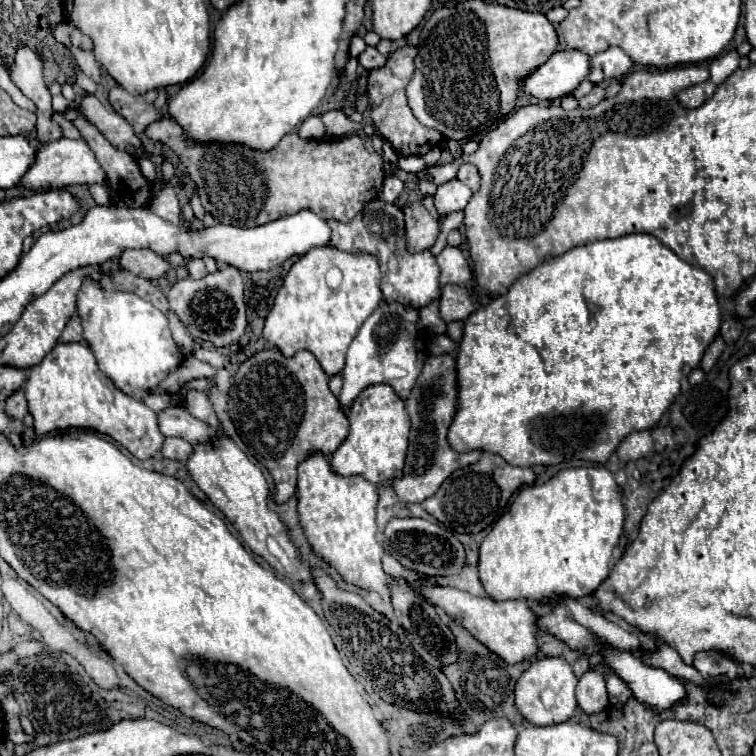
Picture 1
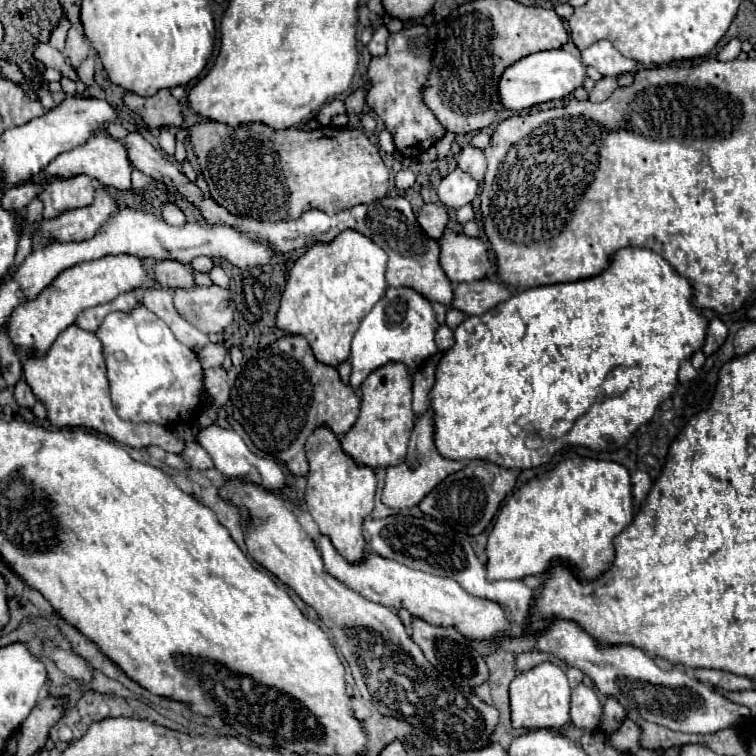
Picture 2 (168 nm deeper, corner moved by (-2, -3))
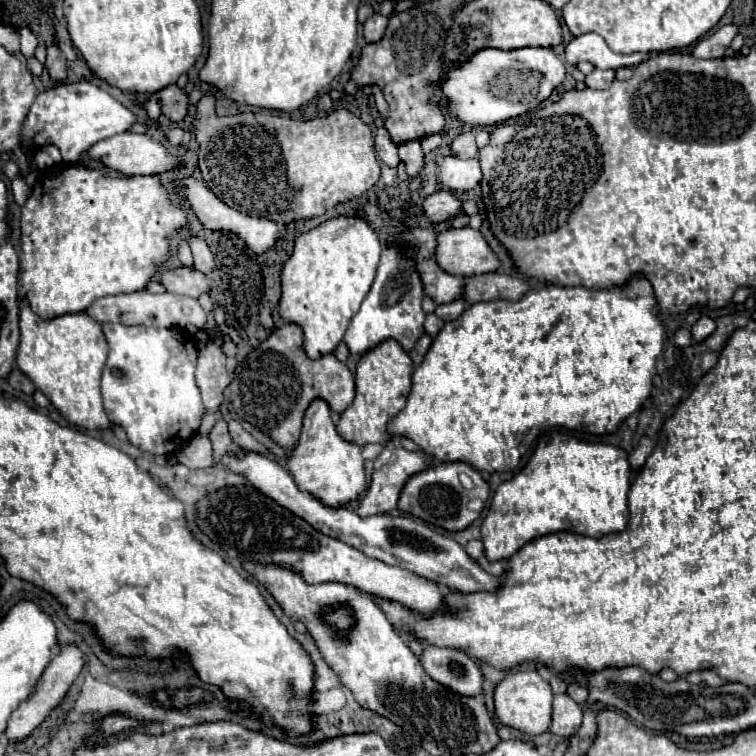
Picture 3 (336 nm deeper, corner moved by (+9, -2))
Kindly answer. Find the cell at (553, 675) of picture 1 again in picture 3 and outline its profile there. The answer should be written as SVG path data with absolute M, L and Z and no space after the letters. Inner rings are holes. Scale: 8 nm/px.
M535 668L509 672L495 688L495 714L499 722L521 730L525 734L543 734L551 724L551 702L553 692L549 682L545 682Z

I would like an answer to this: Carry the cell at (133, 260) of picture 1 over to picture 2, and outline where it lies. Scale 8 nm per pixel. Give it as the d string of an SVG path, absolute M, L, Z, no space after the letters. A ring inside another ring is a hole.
M156 261L154 265L154 279L164 287L164 289L192 289L194 279L192 271L176 261Z

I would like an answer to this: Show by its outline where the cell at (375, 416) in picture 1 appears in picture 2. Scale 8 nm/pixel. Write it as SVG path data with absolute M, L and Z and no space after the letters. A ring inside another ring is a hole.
M388 363L370 373L366 381L360 385L360 415L352 429L340 439L340 443L344 453L352 457L358 465L386 469L404 461L412 425L412 377L408 375L406 365Z

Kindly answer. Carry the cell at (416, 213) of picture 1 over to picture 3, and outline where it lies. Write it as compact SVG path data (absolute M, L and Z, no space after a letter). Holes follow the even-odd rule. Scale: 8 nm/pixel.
M451 190L433 192L423 202L423 212L433 224L447 222L449 218L453 218L461 210L463 210L463 198L459 192L451 192Z

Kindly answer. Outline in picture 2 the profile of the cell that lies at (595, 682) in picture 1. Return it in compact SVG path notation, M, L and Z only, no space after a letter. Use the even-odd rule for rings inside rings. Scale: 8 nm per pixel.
M580 683L572 691L572 705L570 705L570 721L580 729L594 729L600 725L602 719L602 703L594 687L586 687Z

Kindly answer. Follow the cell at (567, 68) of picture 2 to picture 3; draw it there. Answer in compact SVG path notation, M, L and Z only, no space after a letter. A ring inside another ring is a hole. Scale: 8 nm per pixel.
M517 48L517 50L477 50L473 58L465 58L461 66L453 66L441 78L439 90L463 124L495 126L511 118L523 116L537 108L563 82L565 64L551 48Z

